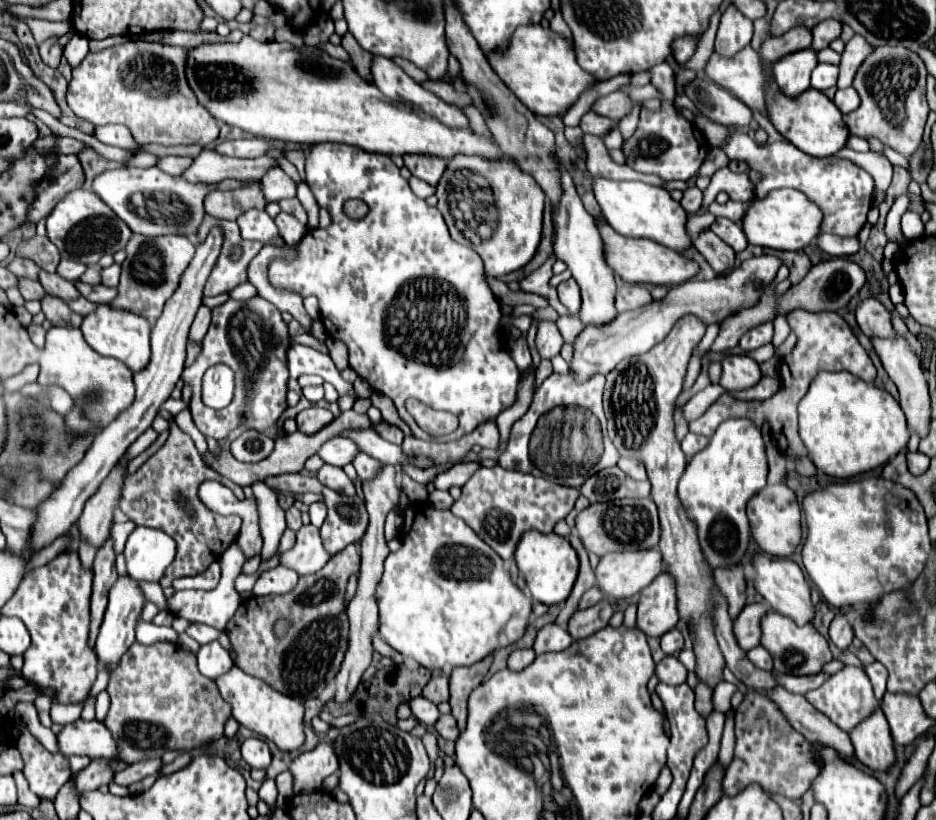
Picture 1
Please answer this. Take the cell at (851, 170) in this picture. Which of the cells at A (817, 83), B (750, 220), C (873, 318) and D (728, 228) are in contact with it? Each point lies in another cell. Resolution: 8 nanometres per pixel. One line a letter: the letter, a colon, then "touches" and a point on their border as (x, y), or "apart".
A: apart
B: touches (804, 194)
C: apart
D: apart

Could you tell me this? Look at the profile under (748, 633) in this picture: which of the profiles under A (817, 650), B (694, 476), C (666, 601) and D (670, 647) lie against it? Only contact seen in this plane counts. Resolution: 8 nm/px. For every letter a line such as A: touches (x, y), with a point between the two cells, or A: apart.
A: touches (760, 627)
B: apart
C: apart
D: apart

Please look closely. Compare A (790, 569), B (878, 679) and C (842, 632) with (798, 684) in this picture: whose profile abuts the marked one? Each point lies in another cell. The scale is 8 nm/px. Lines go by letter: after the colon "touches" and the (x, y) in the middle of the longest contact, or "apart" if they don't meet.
A: apart
B: apart
C: apart

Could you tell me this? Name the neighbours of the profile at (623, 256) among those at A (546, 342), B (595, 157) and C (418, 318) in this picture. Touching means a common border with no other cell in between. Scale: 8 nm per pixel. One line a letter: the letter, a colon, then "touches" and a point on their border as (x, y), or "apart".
A: apart
B: apart
C: apart

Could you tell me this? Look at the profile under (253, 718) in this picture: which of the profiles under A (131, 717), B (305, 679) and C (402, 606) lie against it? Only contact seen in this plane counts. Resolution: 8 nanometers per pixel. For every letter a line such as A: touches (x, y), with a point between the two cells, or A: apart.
A: touches (223, 698)
B: touches (268, 684)
C: apart

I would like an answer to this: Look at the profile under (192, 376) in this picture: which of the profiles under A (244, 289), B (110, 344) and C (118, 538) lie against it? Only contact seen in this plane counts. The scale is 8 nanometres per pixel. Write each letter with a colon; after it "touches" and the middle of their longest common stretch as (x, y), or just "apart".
A: touches (243, 300)
B: apart
C: apart

